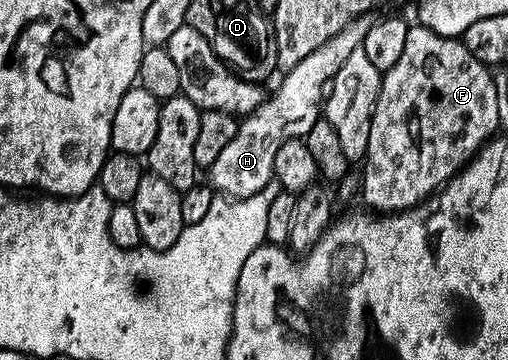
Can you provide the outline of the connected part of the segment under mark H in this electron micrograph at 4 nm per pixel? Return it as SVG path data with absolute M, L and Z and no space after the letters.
M364 16L341 28L341 32L333 36L333 40L321 44L317 52L309 52L309 56L305 56L305 60L301 60L297 68L286 71L275 94L268 93L263 103L240 121L237 136L229 140L228 146L217 155L217 160L213 160L209 167L210 185L220 195L228 198L248 198L261 192L272 182L277 152L289 140L306 139L309 128L317 124L325 106L322 96L325 81L335 77L341 64L345 64L345 59L349 57L349 52L362 47L365 32L369 32L371 24L372 19Z

